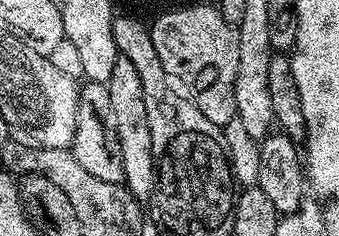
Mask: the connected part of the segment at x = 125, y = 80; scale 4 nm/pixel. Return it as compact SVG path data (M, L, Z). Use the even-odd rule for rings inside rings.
M120 55L114 63L114 75L110 75L106 84L110 91L110 107L114 111L116 137L120 141L120 153L124 157L122 159L123 184L133 193L137 201L144 203L152 196L152 188L156 182L156 168L152 158L150 123L146 119L146 99L142 95L142 79L138 79L138 71L134 71L134 63L130 63Z

